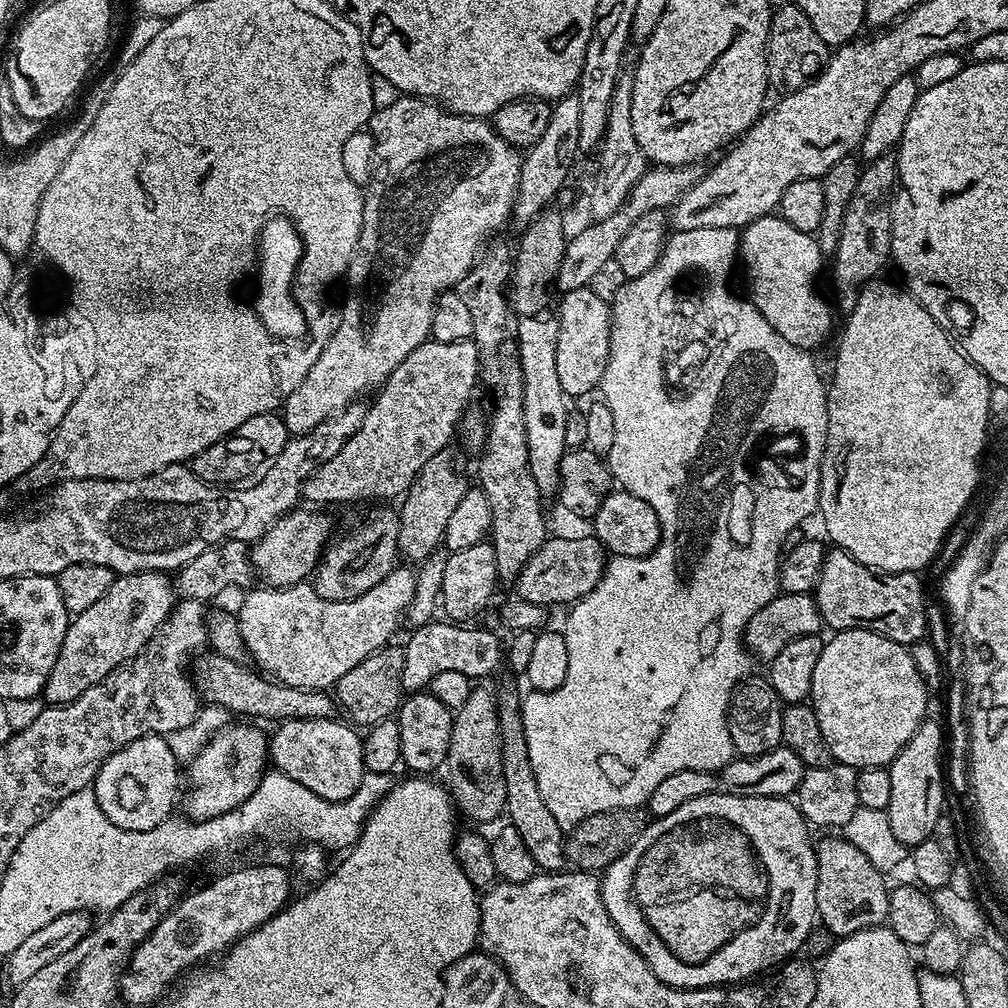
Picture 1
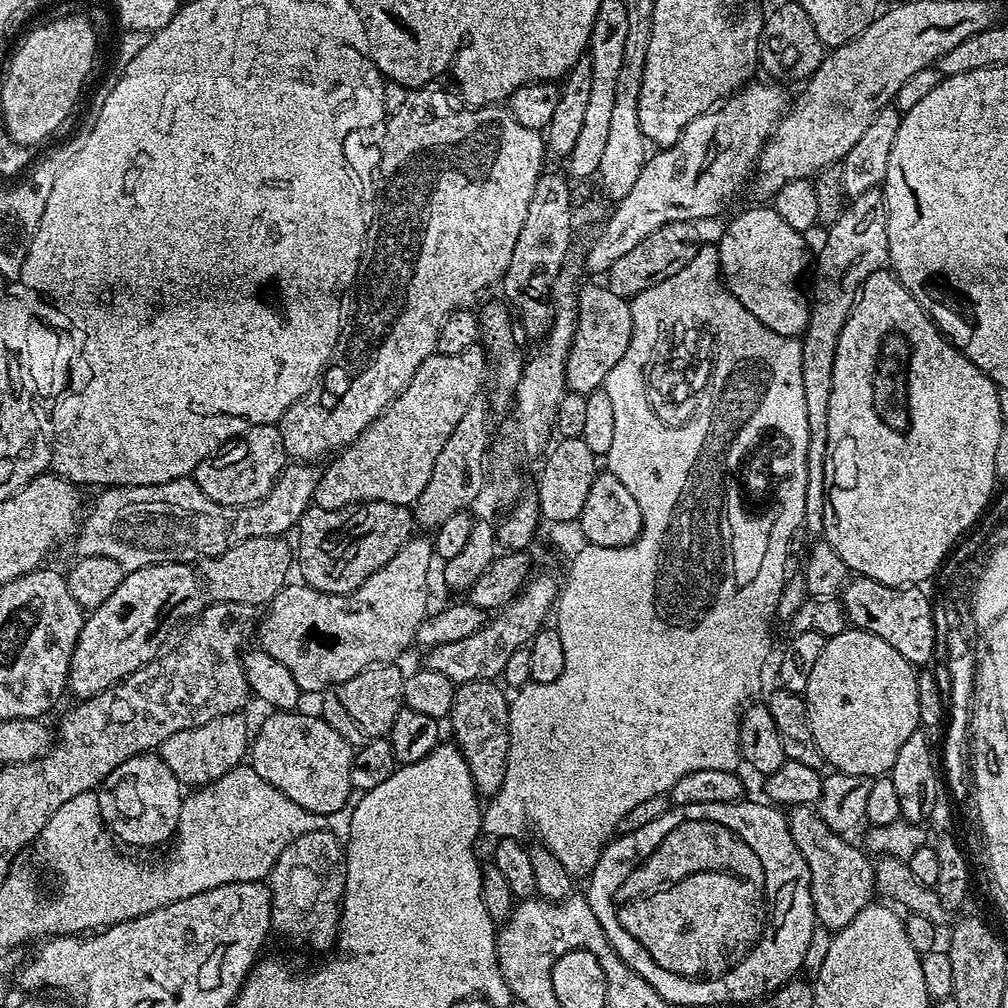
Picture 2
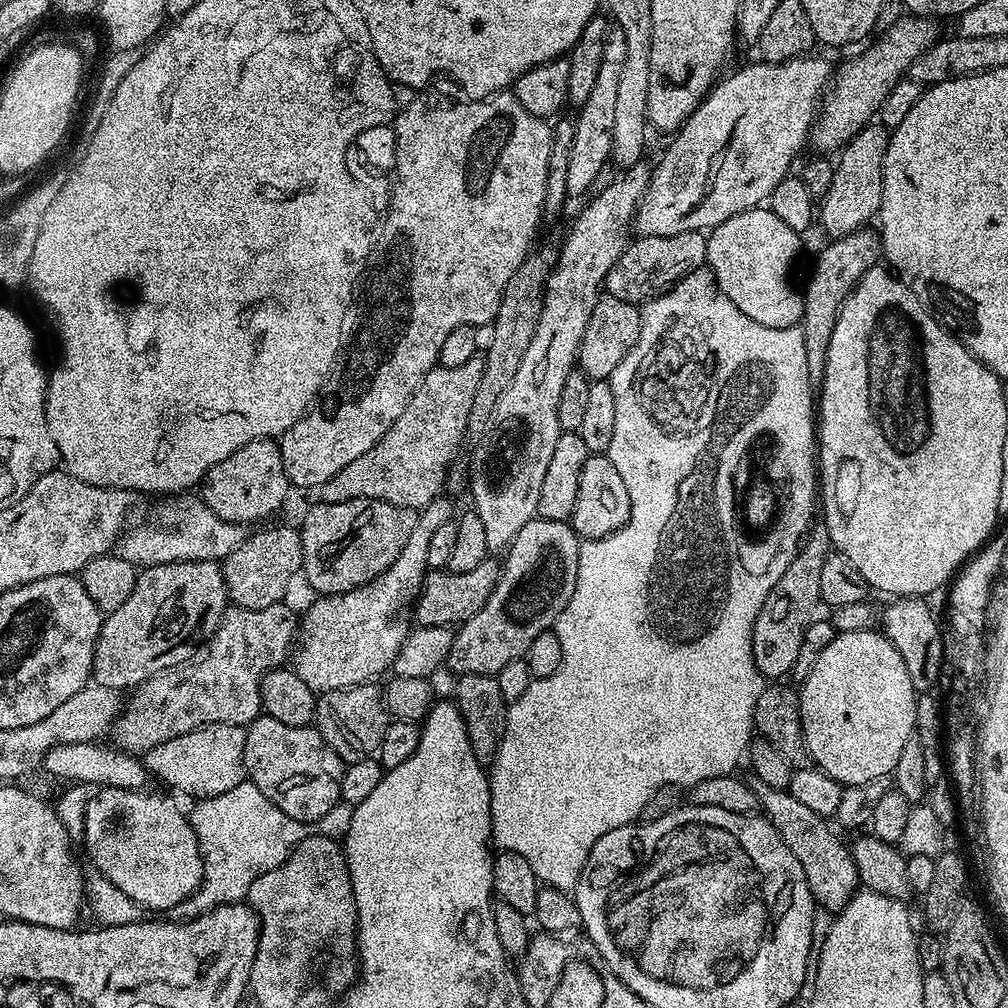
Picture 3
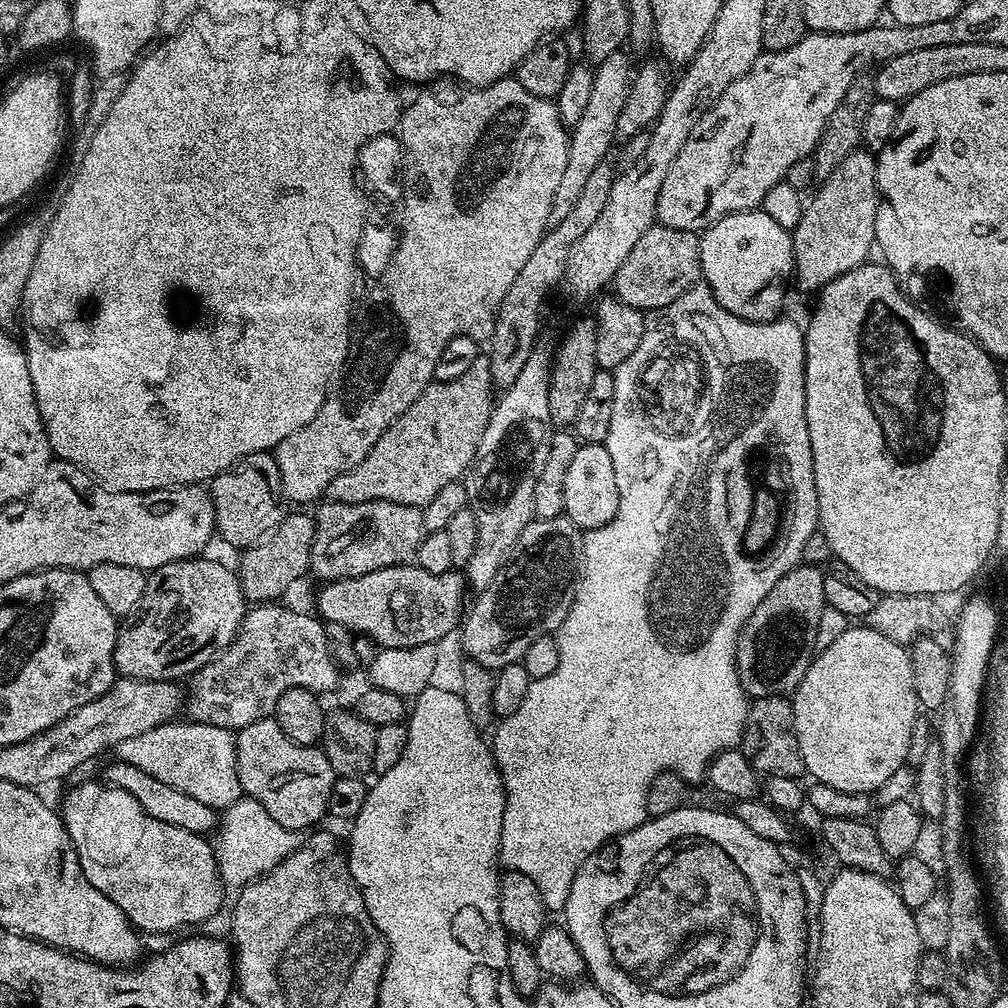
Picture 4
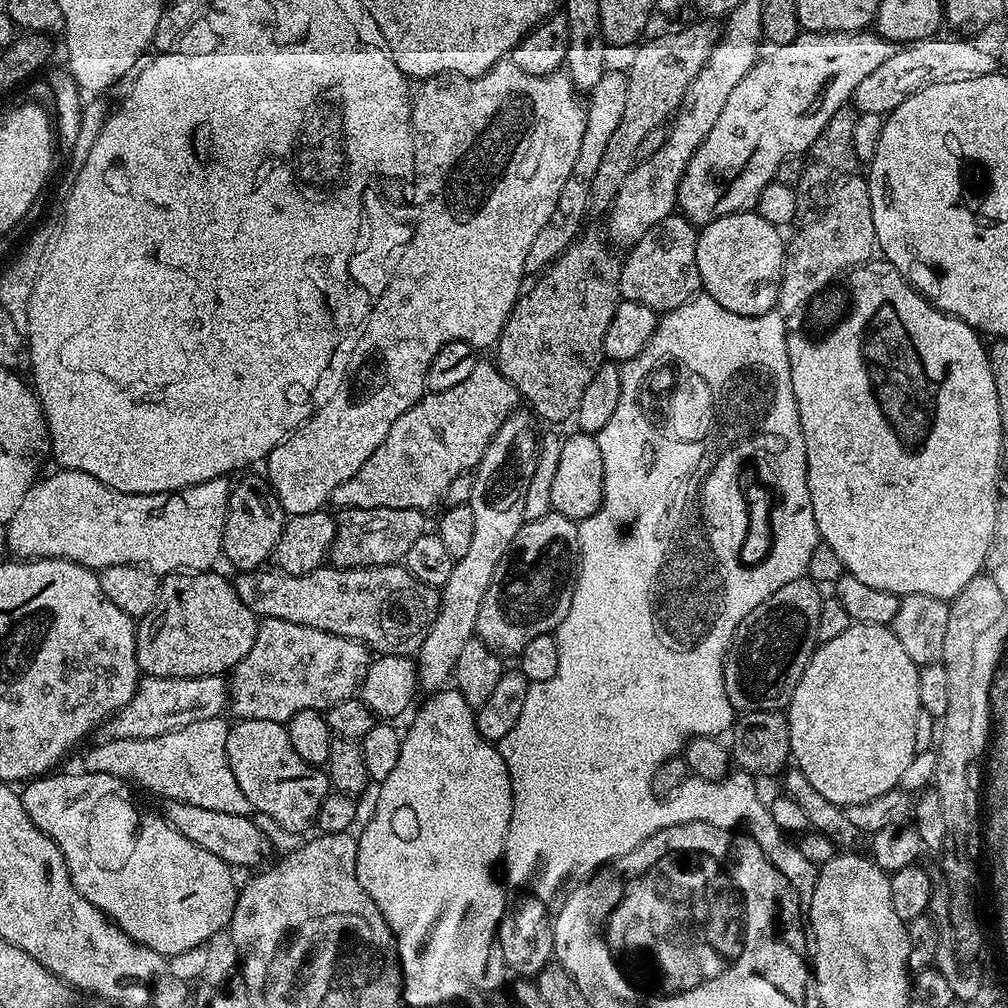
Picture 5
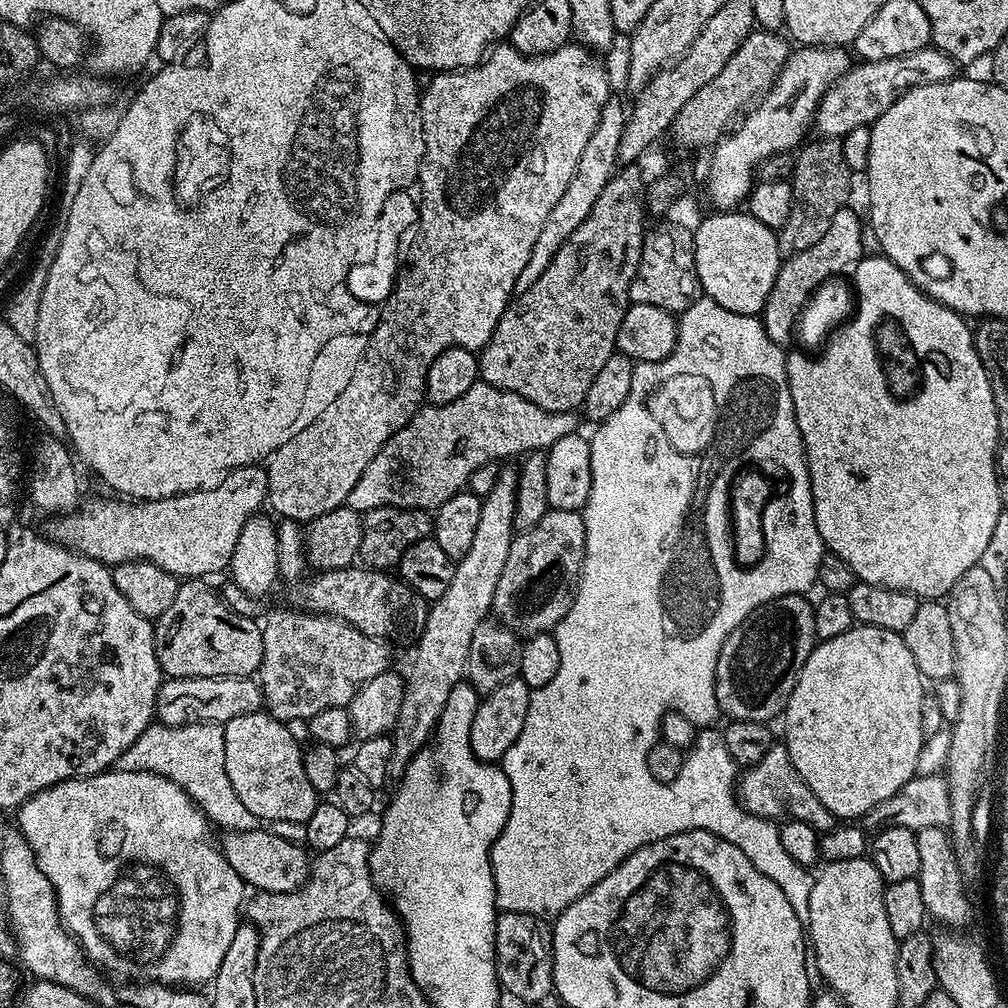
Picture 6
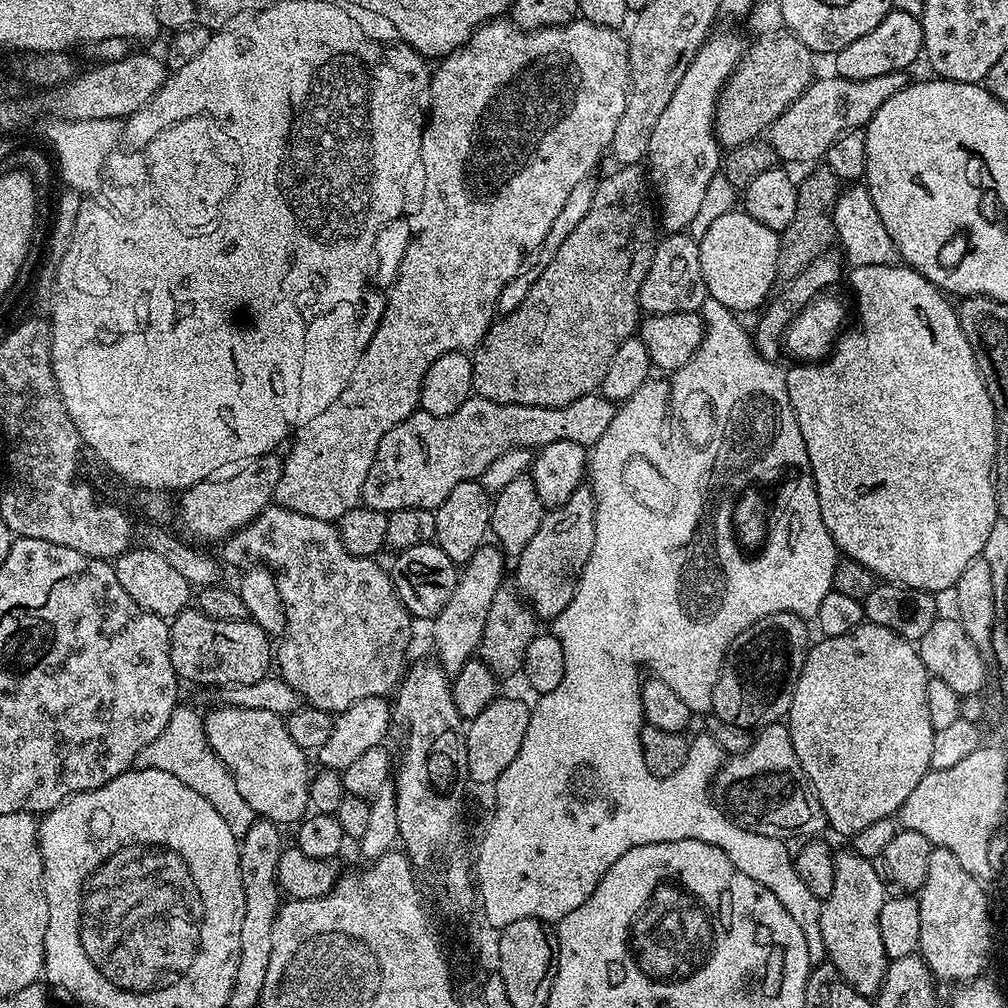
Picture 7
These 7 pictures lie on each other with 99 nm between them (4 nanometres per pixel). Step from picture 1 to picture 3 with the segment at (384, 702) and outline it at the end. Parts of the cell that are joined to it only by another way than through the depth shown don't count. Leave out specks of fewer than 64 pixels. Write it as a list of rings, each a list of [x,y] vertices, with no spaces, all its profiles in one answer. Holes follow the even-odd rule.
[[[369,682],[353,688],[322,692],[316,698],[314,724],[322,738],[345,762],[366,760],[379,753],[380,743],[386,734],[390,717],[384,709],[384,697],[379,687]]]

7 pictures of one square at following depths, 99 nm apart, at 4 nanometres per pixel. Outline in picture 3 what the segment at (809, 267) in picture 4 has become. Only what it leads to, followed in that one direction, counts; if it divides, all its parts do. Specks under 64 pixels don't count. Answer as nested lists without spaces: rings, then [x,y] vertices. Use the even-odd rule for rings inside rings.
[[[869,122],[864,125],[864,129],[858,134],[854,134],[854,138],[849,144],[845,144],[839,149],[838,157],[832,169],[832,181],[830,182],[830,190],[826,190],[826,194],[818,204],[818,224],[824,227],[824,232],[828,238],[837,236],[845,236],[851,232],[857,232],[860,228],[865,227],[869,223],[868,219],[875,217],[880,211],[880,203],[882,202],[882,178],[884,177],[884,155],[888,149],[889,129],[885,128],[879,122]]]

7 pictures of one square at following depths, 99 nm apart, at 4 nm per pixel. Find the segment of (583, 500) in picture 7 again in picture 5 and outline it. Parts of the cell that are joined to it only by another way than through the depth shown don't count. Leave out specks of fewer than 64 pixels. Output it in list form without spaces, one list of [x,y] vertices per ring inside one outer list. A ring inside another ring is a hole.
[[[551,511],[542,518],[524,523],[518,534],[514,534],[514,542],[502,562],[498,562],[498,570],[494,570],[490,590],[486,590],[486,598],[482,598],[482,610],[478,610],[475,635],[501,657],[509,658],[519,654],[530,638],[555,633],[570,610],[579,562],[580,529],[577,521]]]

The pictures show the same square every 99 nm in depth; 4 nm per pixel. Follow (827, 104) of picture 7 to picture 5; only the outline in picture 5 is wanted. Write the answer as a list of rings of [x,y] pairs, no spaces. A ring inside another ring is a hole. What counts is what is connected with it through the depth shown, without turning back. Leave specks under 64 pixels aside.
[[[940,34],[931,40],[919,40],[913,44],[897,47],[896,52],[890,54],[890,58],[886,58],[886,62],[882,62],[882,66],[877,66],[869,76],[862,78],[862,82],[858,82],[851,99],[855,111],[857,113],[865,112],[866,114],[878,114],[887,117],[888,113],[893,112],[898,106],[902,106],[902,102],[906,102],[906,98],[918,94],[918,90],[926,90],[926,86],[934,86],[938,82],[958,82],[966,78],[978,78],[997,71],[998,60],[993,53],[991,56],[986,49],[971,44],[968,41],[971,39],[956,39],[960,40],[947,40],[944,34]]]

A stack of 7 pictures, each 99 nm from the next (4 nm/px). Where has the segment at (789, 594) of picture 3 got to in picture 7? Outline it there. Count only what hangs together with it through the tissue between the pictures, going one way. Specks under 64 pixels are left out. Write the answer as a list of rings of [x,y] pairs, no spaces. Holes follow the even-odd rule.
[[[775,612],[774,614],[766,614],[766,618],[758,618],[758,622],[754,622],[750,626],[746,626],[746,630],[742,630],[742,634],[738,634],[738,638],[734,638],[734,642],[728,645],[728,653],[724,655],[724,665],[722,666],[722,670],[718,674],[718,682],[714,682],[714,694],[712,695],[712,707],[710,709],[711,715],[716,715],[715,718],[721,724],[733,724],[738,728],[743,728],[745,730],[759,730],[764,727],[766,724],[775,724],[777,722],[783,721],[785,717],[787,717],[788,711],[790,710],[790,702],[794,698],[794,686],[798,682],[798,674],[802,670],[802,666],[804,665],[804,659],[808,657],[808,650],[810,647],[810,639],[808,640],[808,628],[806,625],[805,617],[799,616],[798,614],[794,614],[793,612]]]

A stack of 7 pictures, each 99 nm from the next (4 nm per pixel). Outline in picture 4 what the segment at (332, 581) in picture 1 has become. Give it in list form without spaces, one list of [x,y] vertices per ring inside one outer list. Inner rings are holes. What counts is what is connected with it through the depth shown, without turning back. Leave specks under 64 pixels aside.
[[[381,500],[357,504],[324,502],[320,506],[314,512],[315,532],[309,554],[311,575],[316,575],[320,582],[358,578],[374,570],[407,564],[426,535],[423,511],[414,506]]]

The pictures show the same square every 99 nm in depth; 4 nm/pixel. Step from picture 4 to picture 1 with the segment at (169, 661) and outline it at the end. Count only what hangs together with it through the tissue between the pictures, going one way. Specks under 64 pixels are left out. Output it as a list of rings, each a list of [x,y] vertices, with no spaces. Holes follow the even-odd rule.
[[[129,572],[117,575],[112,581],[110,590],[106,590],[106,594],[102,594],[102,598],[94,602],[94,606],[89,606],[86,610],[82,610],[82,614],[69,619],[66,638],[62,638],[62,650],[58,650],[58,662],[54,662],[50,678],[46,678],[43,699],[48,699],[45,701],[52,706],[74,702],[86,690],[90,690],[92,684],[102,682],[102,678],[106,678],[106,674],[113,672],[119,664],[134,659],[142,650],[142,646],[150,642],[158,626],[162,626],[164,619],[170,615],[172,605],[177,599],[173,581],[163,572]]]

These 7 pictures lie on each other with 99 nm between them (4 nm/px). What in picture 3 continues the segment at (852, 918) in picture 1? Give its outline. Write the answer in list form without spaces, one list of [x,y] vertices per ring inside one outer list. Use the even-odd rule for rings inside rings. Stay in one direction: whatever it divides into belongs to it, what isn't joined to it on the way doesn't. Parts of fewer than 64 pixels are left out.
[[[753,779],[750,785],[763,815],[774,826],[774,830],[778,830],[782,842],[790,846],[790,854],[798,858],[798,866],[802,866],[802,874],[806,874],[813,900],[829,914],[840,912],[861,887],[851,849],[832,833],[833,825],[825,817],[814,814],[814,810],[809,810],[785,789],[771,788],[766,786],[766,782],[757,779]]]

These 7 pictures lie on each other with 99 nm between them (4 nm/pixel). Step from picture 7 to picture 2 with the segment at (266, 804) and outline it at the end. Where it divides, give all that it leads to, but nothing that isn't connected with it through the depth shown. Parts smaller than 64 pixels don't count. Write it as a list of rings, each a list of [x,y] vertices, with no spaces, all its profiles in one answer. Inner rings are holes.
[[[303,710],[295,711],[269,711],[269,716],[260,724],[260,729],[255,729],[254,735],[250,740],[250,767],[262,778],[266,778],[266,782],[270,782],[270,786],[274,786],[278,790],[282,790],[282,794],[286,794],[286,798],[290,798],[290,802],[298,802],[298,806],[302,806],[306,810],[310,810],[314,814],[325,818],[331,818],[335,812],[340,812],[349,807],[350,799],[348,795],[353,795],[354,789],[350,782],[350,766],[352,765],[352,754],[354,751],[353,745],[346,742],[346,738],[342,738],[342,734],[338,734],[338,730],[334,730],[334,726],[330,726],[319,715],[307,716]]]

